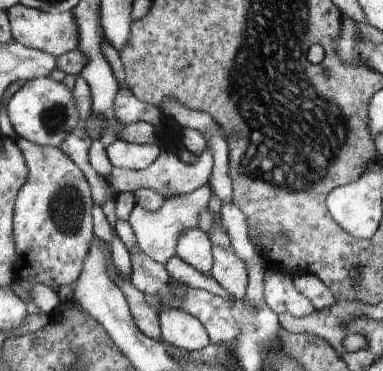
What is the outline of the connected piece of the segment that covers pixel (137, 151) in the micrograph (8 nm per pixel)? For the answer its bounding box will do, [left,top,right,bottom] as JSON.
[106,140,164,170]

